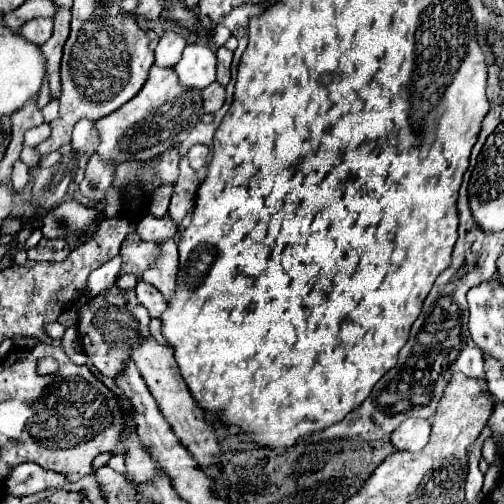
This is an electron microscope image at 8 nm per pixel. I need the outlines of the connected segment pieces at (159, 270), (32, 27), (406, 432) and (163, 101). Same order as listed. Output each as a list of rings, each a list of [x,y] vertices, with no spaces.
[[[170,239],[160,245],[160,255],[156,257],[156,263],[152,263],[144,271],[142,279],[154,285],[166,299],[170,299],[176,287],[176,273],[178,273],[178,249],[176,243]]]
[[[32,19],[32,21],[28,21],[28,23],[20,29],[20,33],[22,33],[28,41],[32,41],[32,43],[36,43],[36,45],[42,45],[42,43],[46,43],[46,41],[50,39],[52,29],[54,29],[54,19]]]
[[[410,417],[396,427],[396,431],[390,437],[390,443],[396,451],[420,451],[428,443],[430,429],[432,427],[428,419]]]
[[[154,65],[150,69],[148,81],[140,89],[140,93],[130,99],[128,105],[94,123],[100,137],[100,145],[94,153],[114,165],[120,165],[124,161],[148,161],[170,147],[178,147],[202,115],[204,109],[200,91],[182,87],[174,69],[160,69]]]

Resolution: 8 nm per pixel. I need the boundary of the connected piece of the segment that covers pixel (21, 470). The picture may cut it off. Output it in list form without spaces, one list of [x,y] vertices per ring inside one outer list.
[[[20,463],[20,467],[12,469],[12,475],[4,481],[6,491],[10,495],[32,495],[48,487],[66,485],[66,477],[54,471],[44,471],[36,463]]]

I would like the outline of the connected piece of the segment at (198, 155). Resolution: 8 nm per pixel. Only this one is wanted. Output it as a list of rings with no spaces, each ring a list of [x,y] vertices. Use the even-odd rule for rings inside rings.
[[[192,145],[188,151],[188,159],[190,159],[190,167],[198,171],[208,161],[208,147],[206,145]]]

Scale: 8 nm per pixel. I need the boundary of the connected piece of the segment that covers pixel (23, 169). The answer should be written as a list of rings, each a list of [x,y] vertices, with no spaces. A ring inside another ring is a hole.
[[[18,159],[18,161],[14,163],[14,169],[12,169],[12,185],[14,185],[14,189],[20,193],[20,191],[26,187],[28,179],[30,179],[28,167]]]

